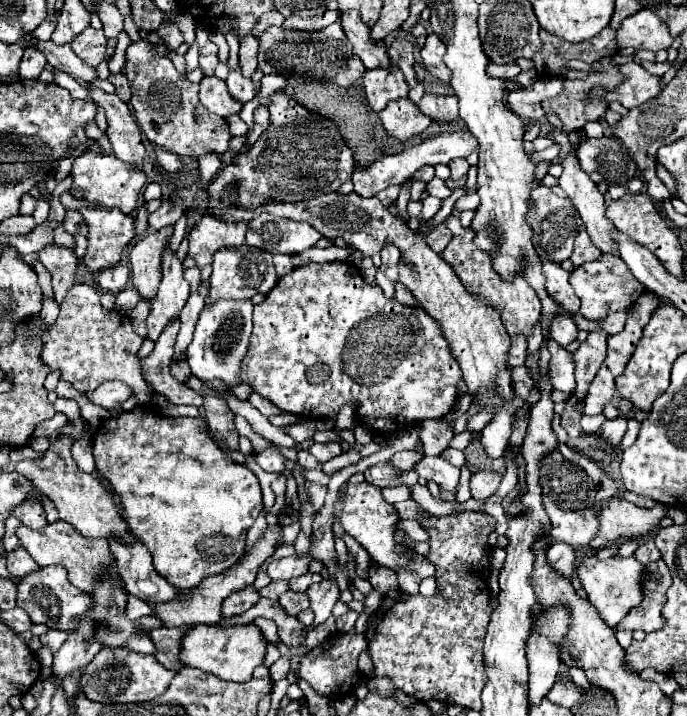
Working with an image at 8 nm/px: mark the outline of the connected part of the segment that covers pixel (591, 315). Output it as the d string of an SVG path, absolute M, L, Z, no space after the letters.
M603 253L601 259L575 267L571 271L569 283L573 285L577 297L581 299L581 309L579 309L581 315L589 321L601 321L613 311L629 309L645 291L645 287L641 287L641 283L637 283L637 279L629 275L629 269L625 267L625 263L621 263L621 259L617 259L617 255L613 253Z

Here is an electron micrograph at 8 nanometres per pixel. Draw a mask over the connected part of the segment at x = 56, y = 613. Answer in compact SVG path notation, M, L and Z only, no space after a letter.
M49 565L49 567L39 567L37 571L31 571L29 575L21 577L17 581L17 607L27 611L29 619L33 623L43 623L49 629L61 629L67 631L71 627L77 627L75 617L85 613L89 609L91 597L85 591L77 591L65 575L65 567L61 565Z

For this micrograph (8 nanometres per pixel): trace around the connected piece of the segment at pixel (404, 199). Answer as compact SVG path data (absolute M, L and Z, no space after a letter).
M412 179L407 183L407 187L401 187L400 193L397 199L397 207L400 213L400 216L403 220L405 220L407 223L410 220L409 215L407 214L407 204L410 200L410 186L412 184Z

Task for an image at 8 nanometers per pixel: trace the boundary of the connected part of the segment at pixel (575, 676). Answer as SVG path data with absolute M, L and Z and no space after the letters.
M571 667L568 670L568 674L575 684L584 688L587 692L591 690L591 684L589 683L589 681L585 677L584 672L581 669L577 667Z

